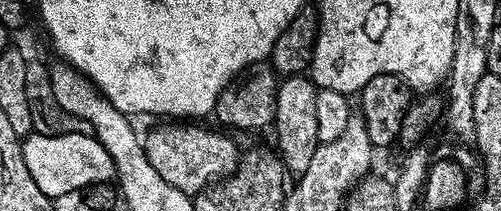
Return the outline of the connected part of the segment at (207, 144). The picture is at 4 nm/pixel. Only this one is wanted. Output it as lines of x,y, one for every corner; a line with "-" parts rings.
164,123
161,129
152,129
143,138
144,154
150,159
150,167
170,183
170,187
178,187
178,191
195,195
207,189
217,179
223,179
235,170
241,160
241,150
236,150
236,145
227,137
229,134
215,133
212,129
203,129
200,123

